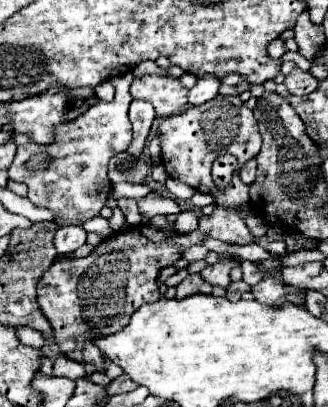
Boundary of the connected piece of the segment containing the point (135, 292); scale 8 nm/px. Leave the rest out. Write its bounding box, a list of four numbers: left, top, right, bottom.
[38,206,254,354]

